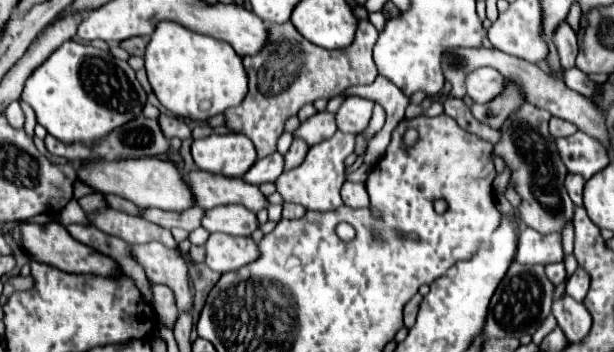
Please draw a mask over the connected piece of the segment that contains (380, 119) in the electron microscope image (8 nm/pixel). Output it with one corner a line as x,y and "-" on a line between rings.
376,104
376,106
374,106
374,116
372,116
368,128
364,130
364,134
366,134
368,138
372,138
382,126
384,126
384,108
382,108
380,104

